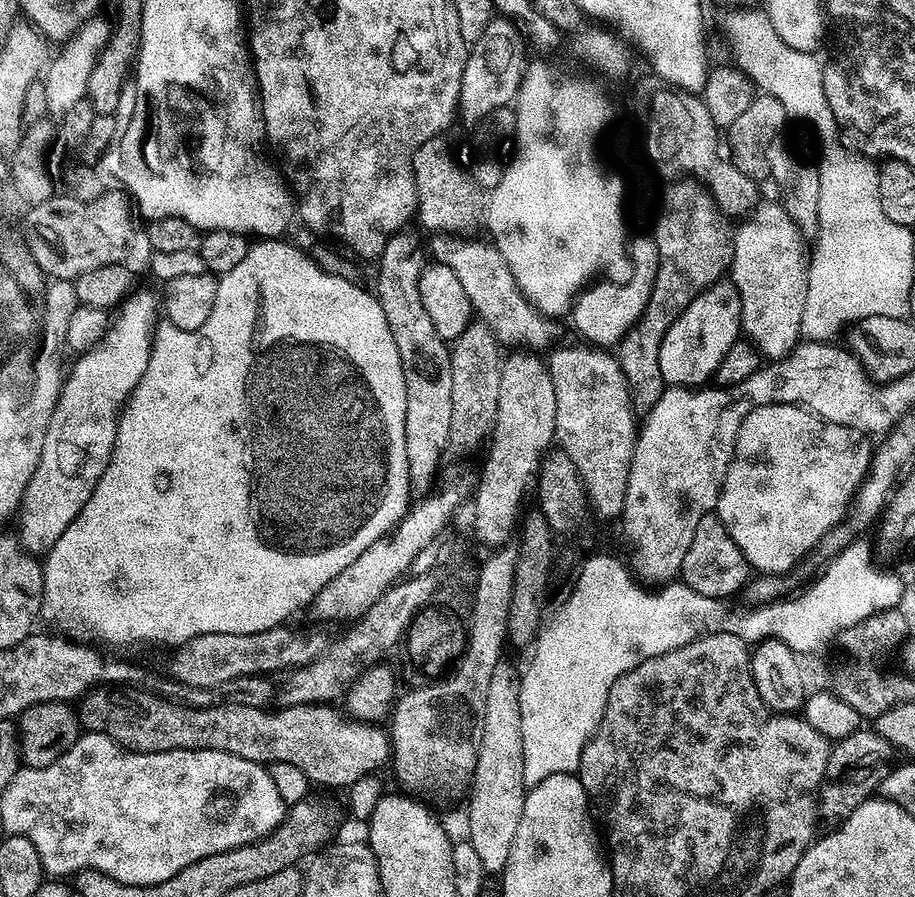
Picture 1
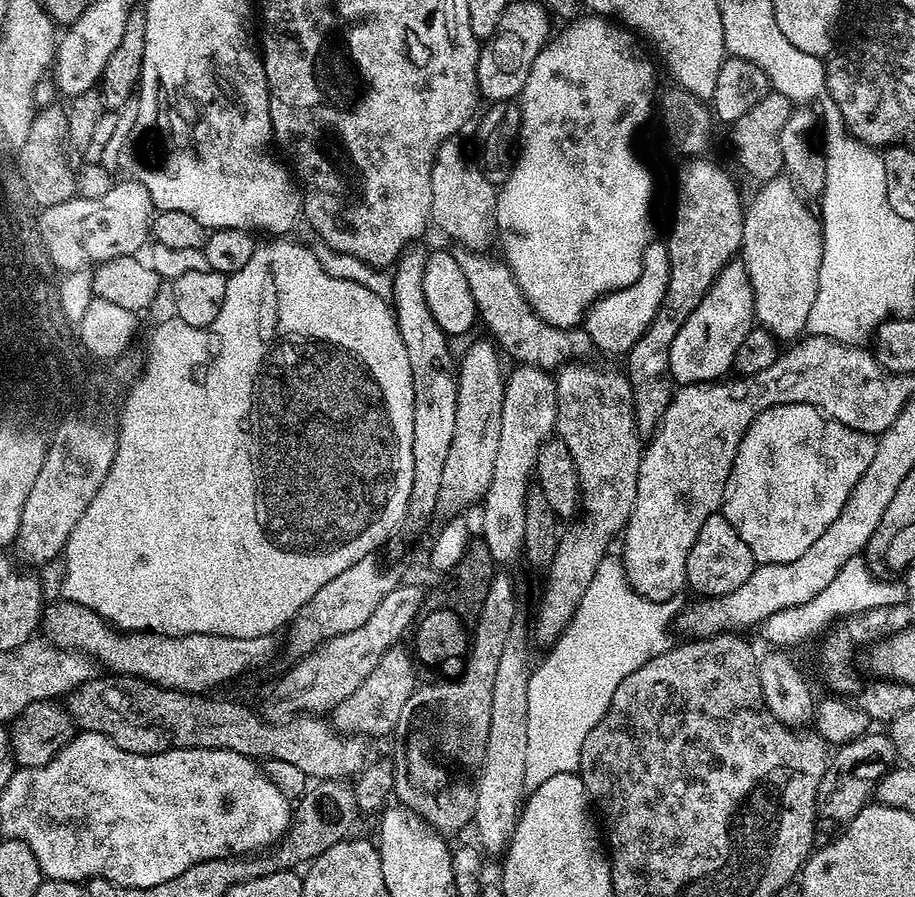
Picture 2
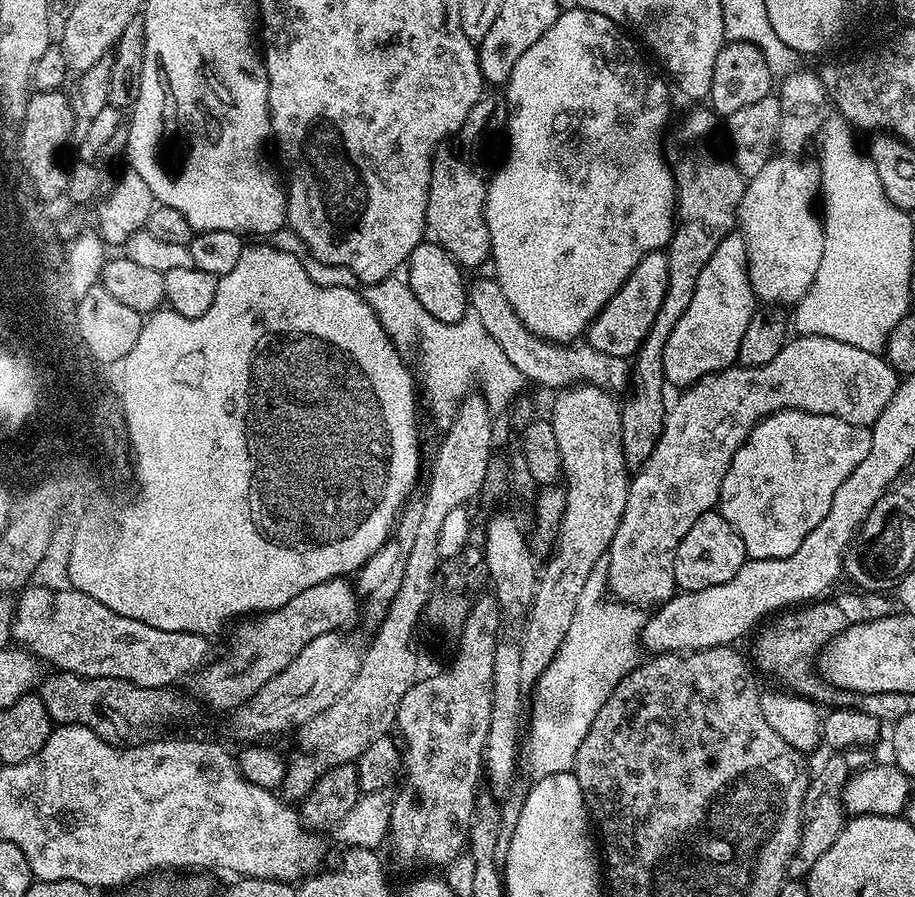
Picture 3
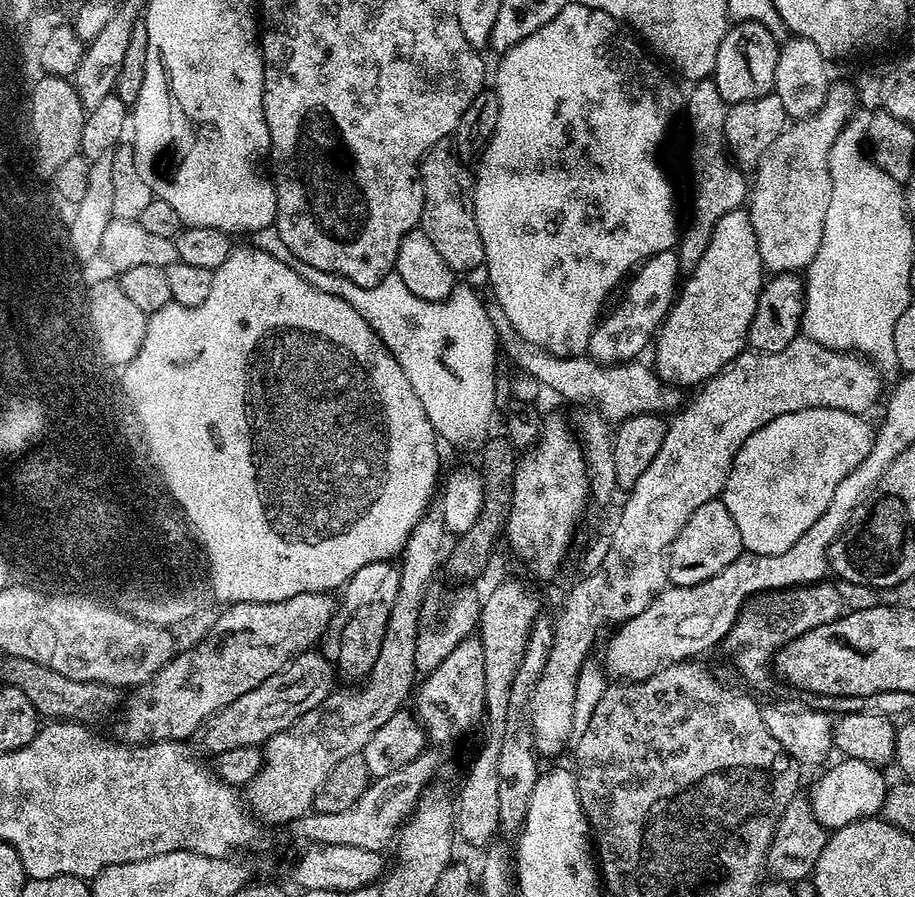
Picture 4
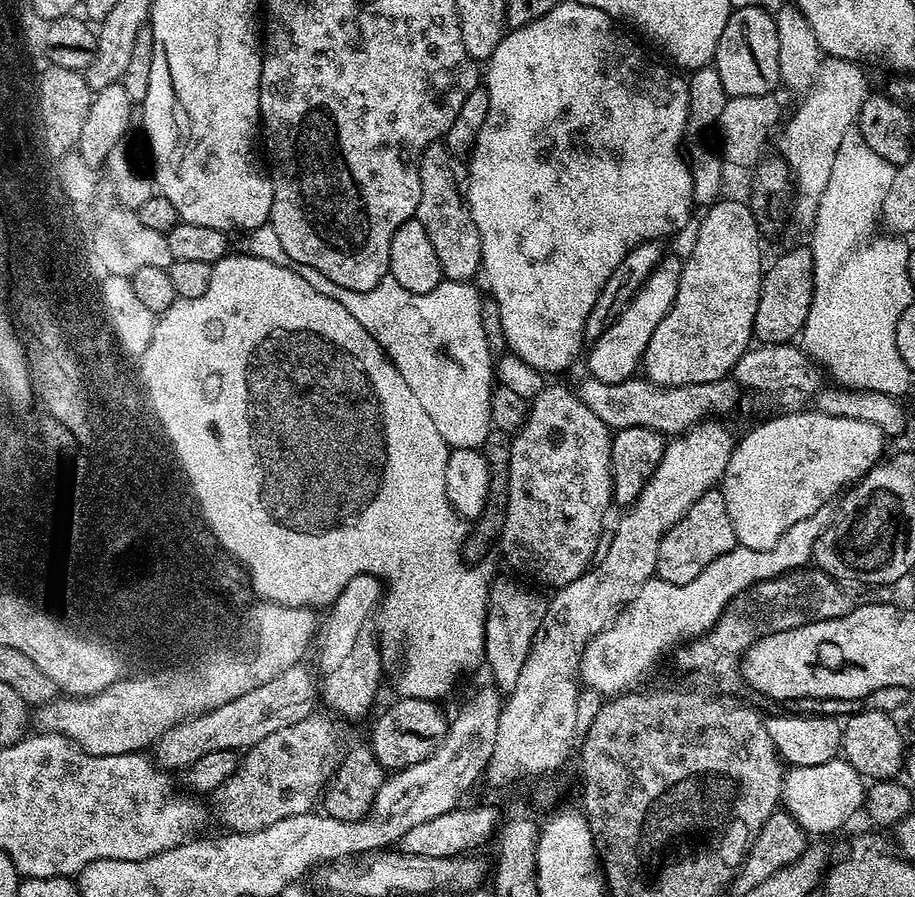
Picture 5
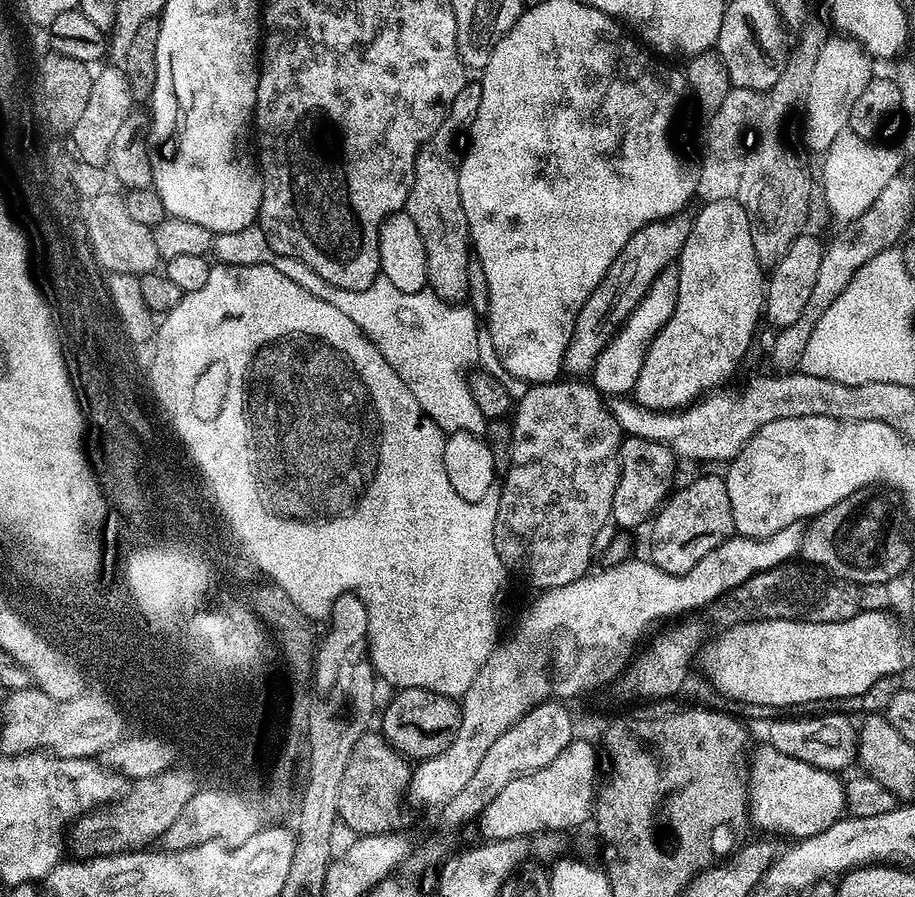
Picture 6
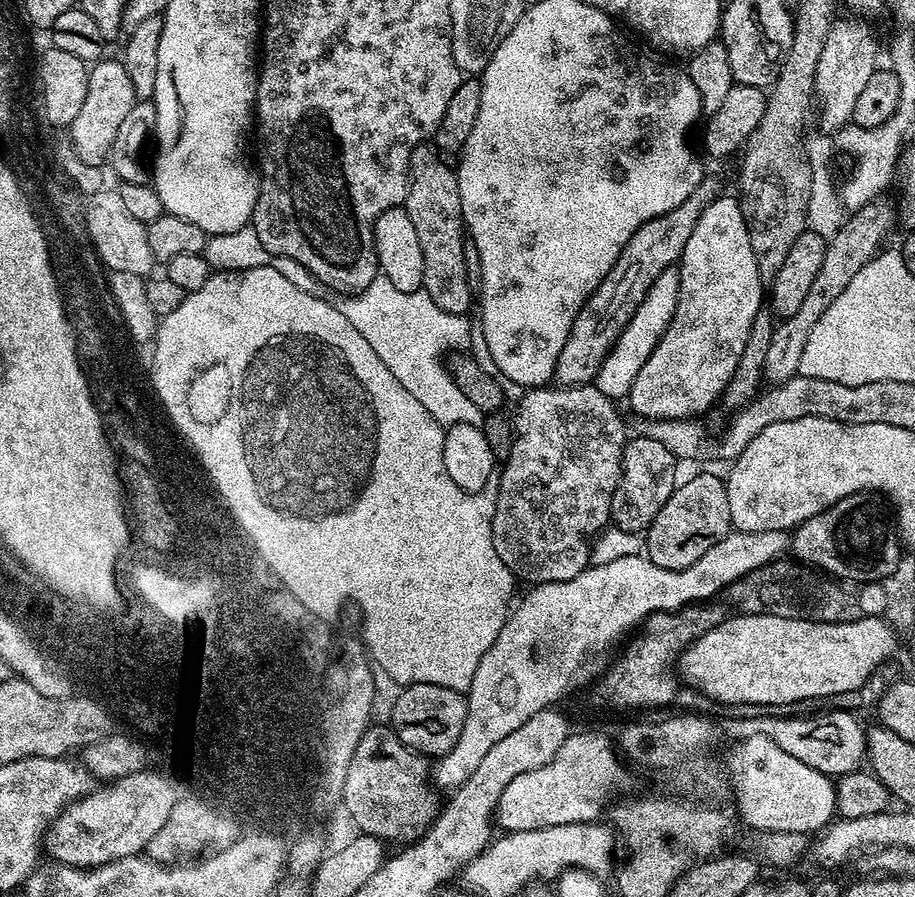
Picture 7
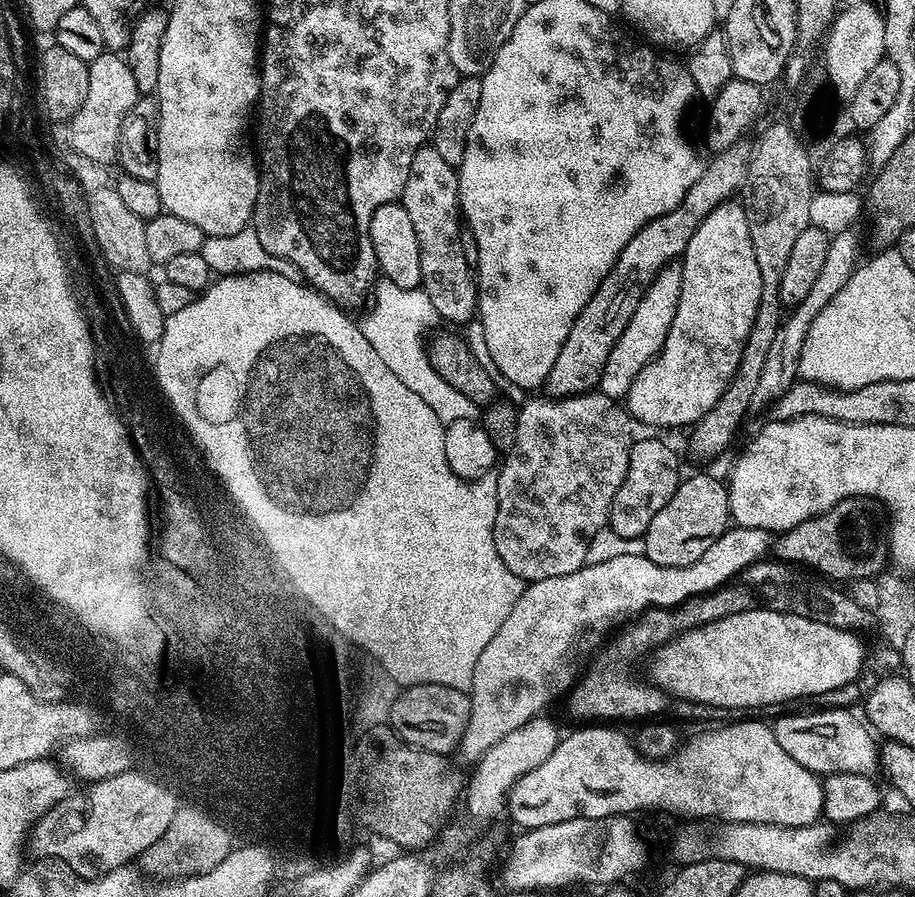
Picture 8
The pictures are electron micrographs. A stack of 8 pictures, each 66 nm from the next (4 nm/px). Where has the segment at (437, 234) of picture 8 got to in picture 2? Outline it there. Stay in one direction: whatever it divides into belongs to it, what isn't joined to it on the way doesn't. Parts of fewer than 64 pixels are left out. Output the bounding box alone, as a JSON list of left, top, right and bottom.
[428,147,497,250]

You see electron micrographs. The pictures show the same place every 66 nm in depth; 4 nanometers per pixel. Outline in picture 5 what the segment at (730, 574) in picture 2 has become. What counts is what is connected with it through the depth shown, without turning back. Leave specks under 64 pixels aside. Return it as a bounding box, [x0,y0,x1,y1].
[656,491,736,584]

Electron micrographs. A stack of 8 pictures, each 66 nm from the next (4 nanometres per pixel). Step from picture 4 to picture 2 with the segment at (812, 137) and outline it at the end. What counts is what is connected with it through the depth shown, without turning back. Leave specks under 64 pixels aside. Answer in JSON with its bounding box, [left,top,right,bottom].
[739,180,824,342]

